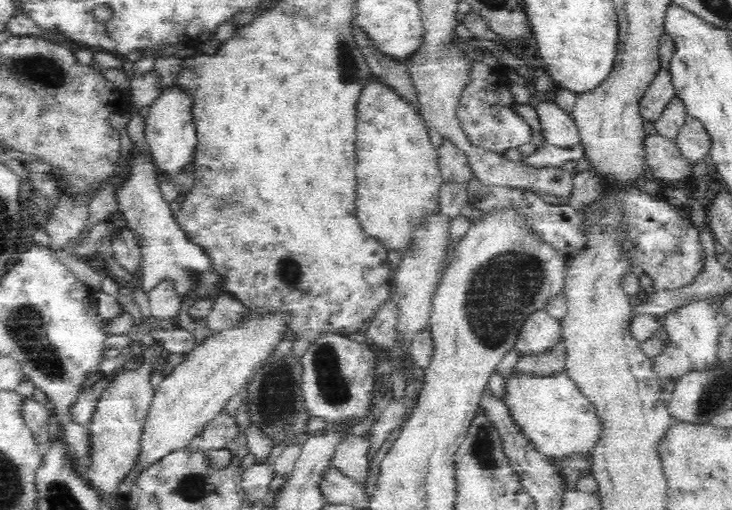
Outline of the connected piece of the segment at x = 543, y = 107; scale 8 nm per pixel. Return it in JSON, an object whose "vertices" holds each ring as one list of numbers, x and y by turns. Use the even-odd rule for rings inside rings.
{"vertices":[[544,101,535,107,541,133,546,143,570,150,580,142,578,127,569,113,557,105,556,101]]}

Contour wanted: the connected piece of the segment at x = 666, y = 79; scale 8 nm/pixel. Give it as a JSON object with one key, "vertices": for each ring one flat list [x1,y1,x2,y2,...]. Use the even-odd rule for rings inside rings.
{"vertices":[[660,69,639,102,641,117,646,122,656,122,670,99,676,95,675,92,671,72,669,69]]}

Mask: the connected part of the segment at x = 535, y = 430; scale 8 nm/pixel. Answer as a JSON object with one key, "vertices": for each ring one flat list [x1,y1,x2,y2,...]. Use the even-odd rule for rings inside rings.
{"vertices":[[513,372,505,379,503,400,518,431,540,455,548,458,558,460,574,453,591,455,591,449,602,432,594,405,582,395,580,388,566,372,552,376]]}

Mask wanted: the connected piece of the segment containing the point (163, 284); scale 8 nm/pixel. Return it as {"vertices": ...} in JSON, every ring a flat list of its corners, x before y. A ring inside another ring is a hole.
{"vertices":[[170,277,160,279,147,294,151,308,150,316,172,320,178,316,182,298,180,293,176,292,176,285]]}

